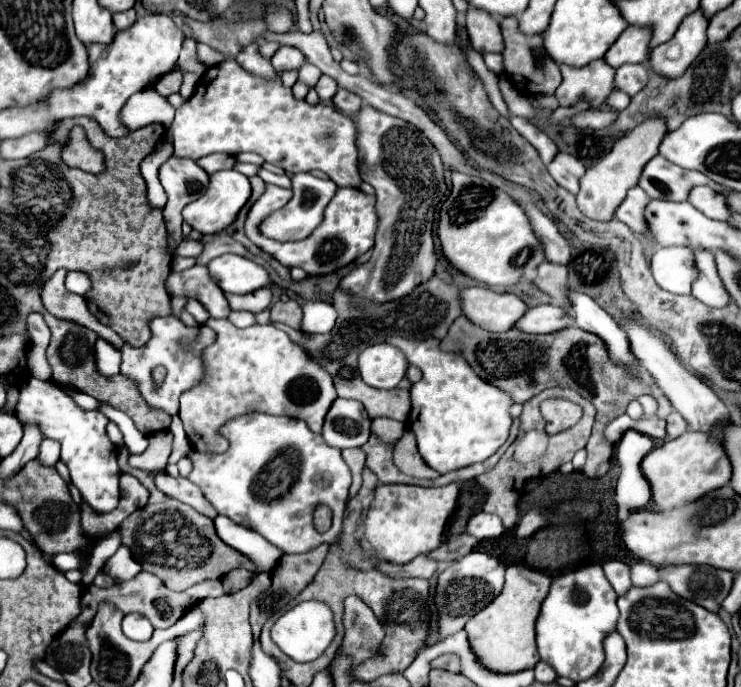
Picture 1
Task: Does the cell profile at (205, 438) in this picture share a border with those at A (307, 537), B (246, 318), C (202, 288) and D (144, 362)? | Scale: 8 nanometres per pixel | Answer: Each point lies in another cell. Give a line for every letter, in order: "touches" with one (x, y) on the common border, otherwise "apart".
A: touches (247, 412)
B: touches (238, 327)
C: touches (218, 318)
D: touches (201, 363)

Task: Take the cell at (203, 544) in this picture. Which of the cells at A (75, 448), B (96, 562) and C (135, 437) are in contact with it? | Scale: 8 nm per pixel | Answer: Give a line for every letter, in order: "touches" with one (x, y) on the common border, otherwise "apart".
A: touches (117, 461)
B: touches (121, 536)
C: touches (127, 449)

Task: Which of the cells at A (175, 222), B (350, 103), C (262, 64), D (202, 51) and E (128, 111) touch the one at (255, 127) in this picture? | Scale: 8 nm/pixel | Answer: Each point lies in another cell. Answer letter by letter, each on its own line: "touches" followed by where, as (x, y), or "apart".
A: touches (184, 157)
B: touches (338, 109)
C: touches (252, 73)
D: touches (215, 64)
E: touches (172, 119)

